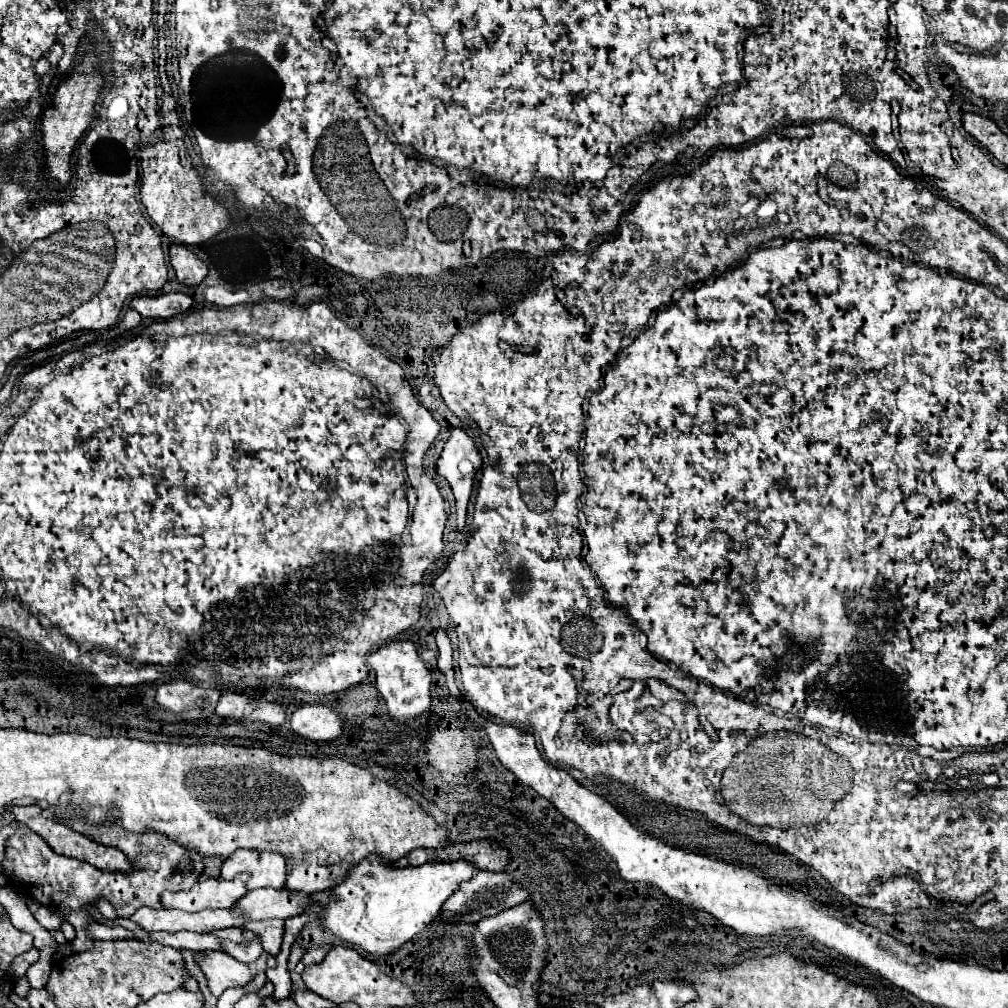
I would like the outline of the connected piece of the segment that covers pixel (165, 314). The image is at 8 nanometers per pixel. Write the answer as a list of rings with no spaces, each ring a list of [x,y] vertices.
[[[171,292],[171,294],[159,294],[159,296],[137,296],[131,300],[131,308],[137,310],[143,318],[153,320],[167,320],[173,316],[183,314],[189,310],[193,300],[187,294]]]

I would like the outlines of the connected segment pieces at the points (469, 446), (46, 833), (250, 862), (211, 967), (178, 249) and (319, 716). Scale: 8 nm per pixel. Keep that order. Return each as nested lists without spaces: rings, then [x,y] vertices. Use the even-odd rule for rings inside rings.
[[[453,428],[437,460],[437,474],[441,474],[453,488],[457,502],[457,524],[463,528],[467,518],[467,504],[473,490],[473,476],[481,468],[481,454],[473,440],[461,430]]]
[[[13,806],[11,812],[15,814],[15,820],[17,822],[23,822],[27,824],[33,832],[37,832],[57,854],[63,854],[63,856],[71,856],[71,858],[77,858],[77,860],[83,860],[99,870],[119,870],[119,872],[129,872],[133,868],[133,862],[119,850],[119,848],[113,848],[113,846],[105,846],[105,844],[99,844],[91,838],[85,838],[83,834],[71,830],[69,826],[57,822],[57,818],[53,816],[53,812],[47,808],[39,808],[39,806],[27,806],[27,808],[17,808]]]
[[[239,850],[233,858],[227,858],[221,866],[221,878],[231,880],[233,874],[245,872],[249,874],[247,890],[257,888],[275,888],[281,890],[285,886],[285,858],[279,854],[257,854],[251,850]]]
[[[221,952],[205,954],[205,958],[201,958],[201,970],[205,972],[209,990],[215,998],[219,998],[225,992],[225,988],[245,986],[253,980],[247,964],[241,964],[235,958],[229,958],[229,954]]]
[[[171,244],[169,260],[171,260],[171,266],[175,268],[177,280],[185,286],[197,286],[207,276],[205,262],[199,260],[191,250],[187,250],[181,244]]]
[[[323,704],[301,706],[295,714],[291,714],[291,728],[299,736],[309,736],[311,740],[329,740],[337,738],[343,728],[343,720],[339,714]]]

